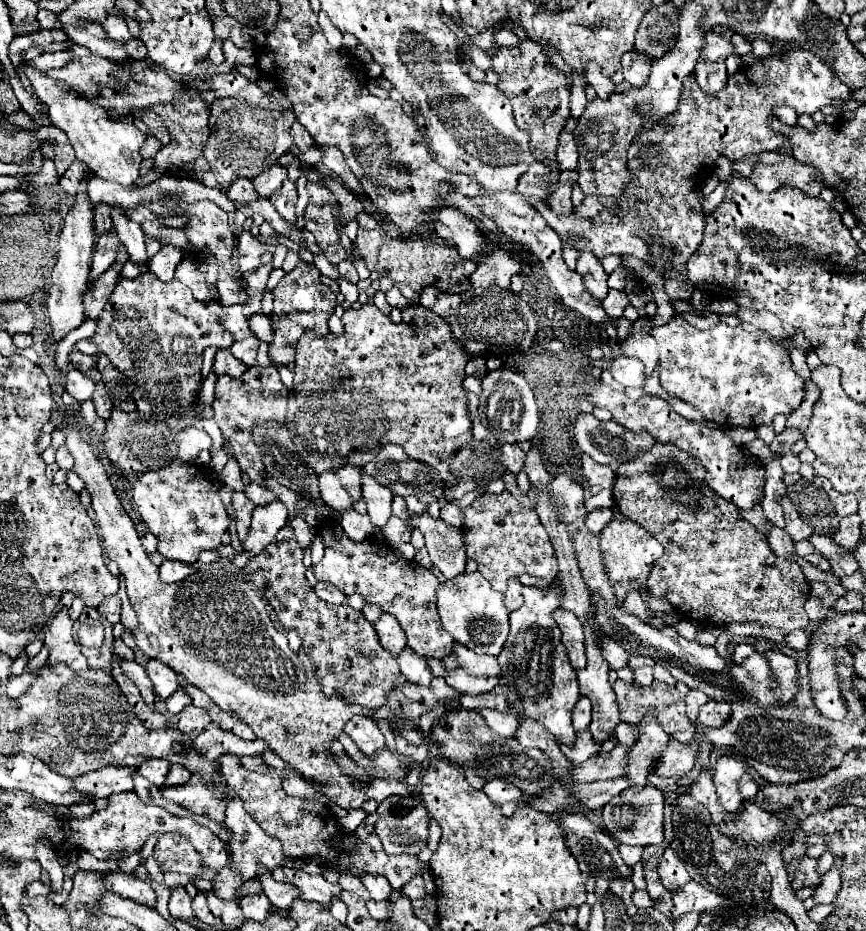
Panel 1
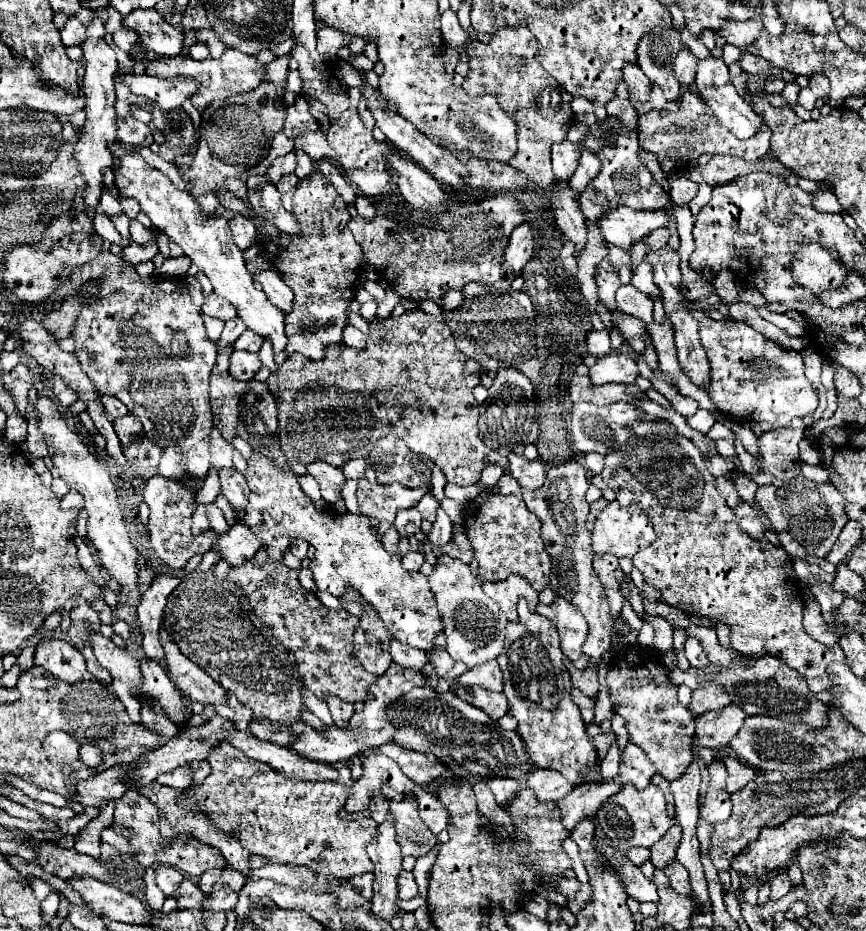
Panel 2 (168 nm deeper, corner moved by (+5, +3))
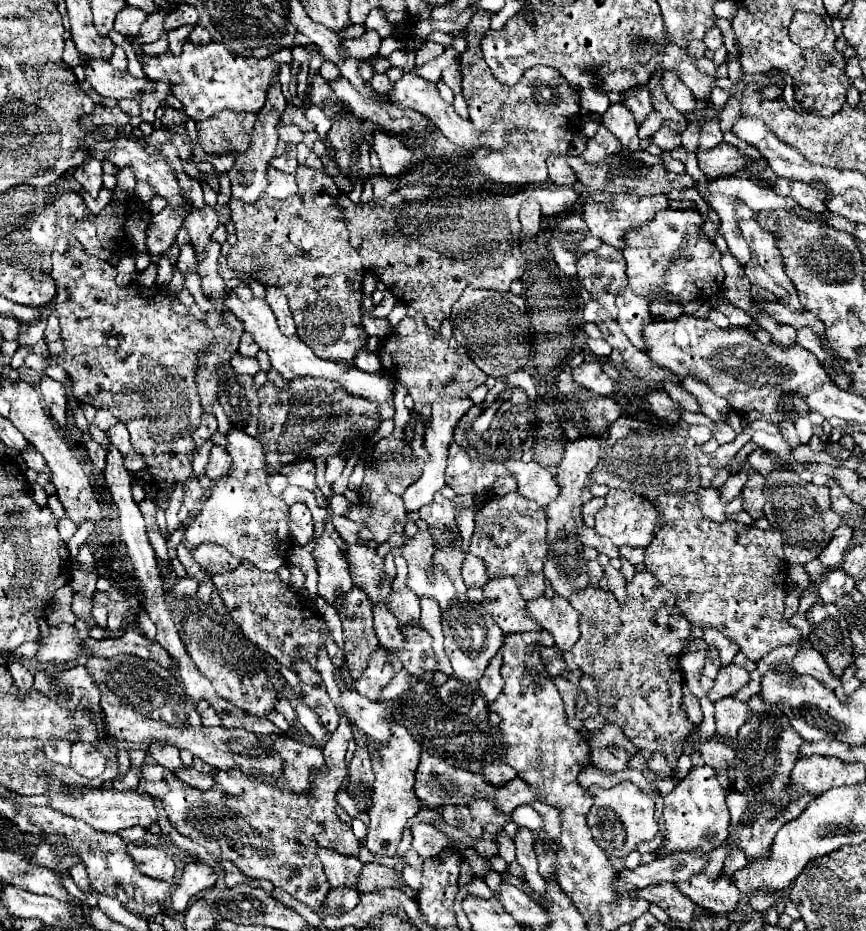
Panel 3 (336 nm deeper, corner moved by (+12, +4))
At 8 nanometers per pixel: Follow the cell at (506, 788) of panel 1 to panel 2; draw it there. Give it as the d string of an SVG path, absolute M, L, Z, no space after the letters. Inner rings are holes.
M489 778L487 786L495 794L495 800L499 806L507 806L517 792L517 780L511 780L511 778Z

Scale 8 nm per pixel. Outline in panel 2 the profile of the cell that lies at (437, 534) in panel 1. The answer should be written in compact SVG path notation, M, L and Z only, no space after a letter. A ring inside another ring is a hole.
M465 532L455 534L453 540L451 540L447 546L441 548L441 552L443 552L443 554L449 554L449 556L453 556L453 558L459 558L459 560L463 560L465 564L471 564L473 558L475 558L475 552L471 550L471 544L467 542Z

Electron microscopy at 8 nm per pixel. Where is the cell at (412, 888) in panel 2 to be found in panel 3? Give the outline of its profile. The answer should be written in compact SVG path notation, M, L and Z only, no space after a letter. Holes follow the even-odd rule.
M366 863L358 879L358 891L360 893L370 893L370 891L380 893L386 889L404 889L402 875L380 863Z

